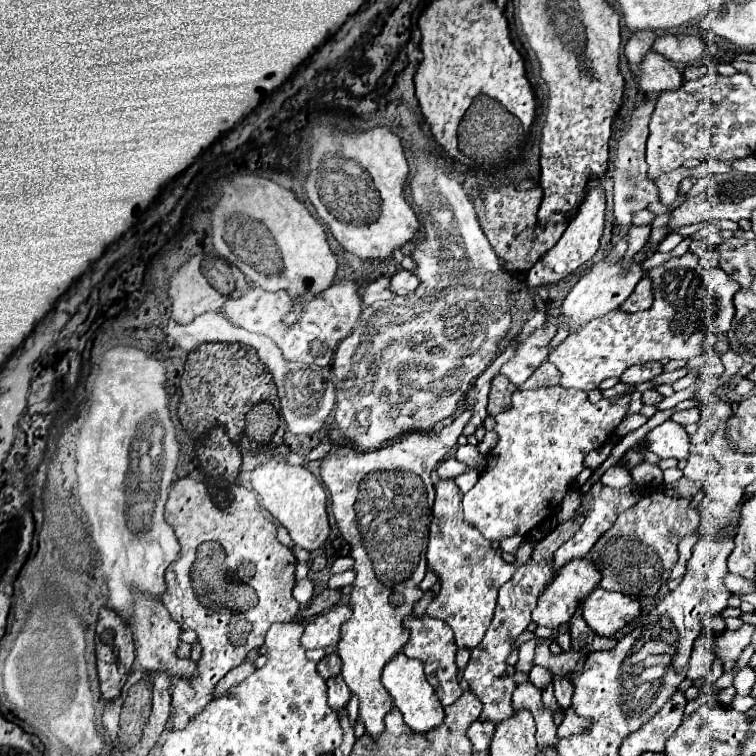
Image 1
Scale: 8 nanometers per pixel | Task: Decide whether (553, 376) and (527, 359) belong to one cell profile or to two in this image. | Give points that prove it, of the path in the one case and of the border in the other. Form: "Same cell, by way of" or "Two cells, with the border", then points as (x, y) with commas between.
Two cells, with the border (521, 390), (522, 385), (534, 374), (534, 371), (536, 371), (536, 369), (538, 369), (538, 367), (545, 360), (547, 360)

